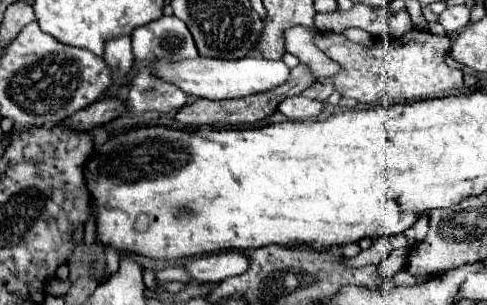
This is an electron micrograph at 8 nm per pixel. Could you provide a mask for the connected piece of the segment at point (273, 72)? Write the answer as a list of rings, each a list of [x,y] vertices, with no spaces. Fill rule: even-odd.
[[[196,58],[196,60],[178,60],[178,62],[154,62],[154,72],[166,82],[176,84],[190,96],[222,100],[222,98],[242,98],[258,92],[268,92],[278,88],[290,78],[290,68],[284,60],[266,60],[266,58],[240,58],[240,60],[216,60],[216,58]]]

